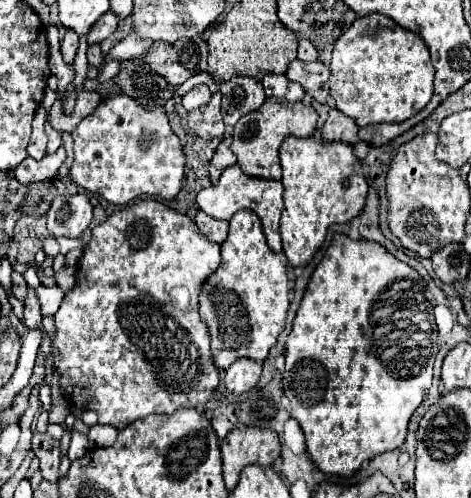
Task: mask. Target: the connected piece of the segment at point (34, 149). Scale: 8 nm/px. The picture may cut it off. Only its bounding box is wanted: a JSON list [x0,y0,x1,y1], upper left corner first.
[27,105,49,159]

